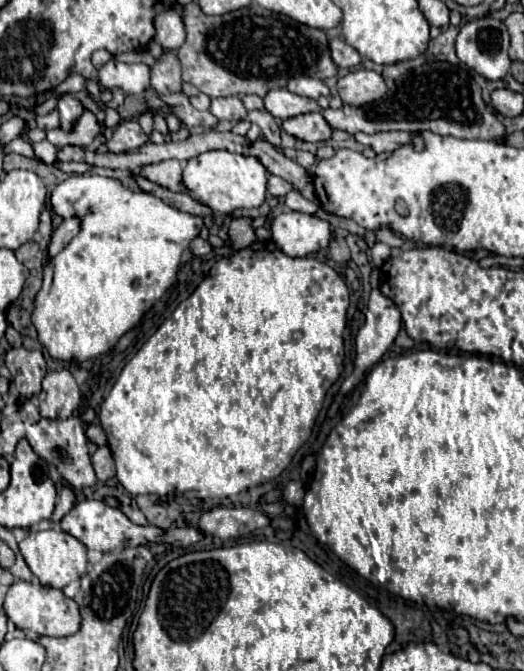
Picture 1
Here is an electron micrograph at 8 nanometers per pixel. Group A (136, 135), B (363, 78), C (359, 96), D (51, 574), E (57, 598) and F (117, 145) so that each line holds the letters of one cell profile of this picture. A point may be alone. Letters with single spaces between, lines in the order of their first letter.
A F
B C
D
E

